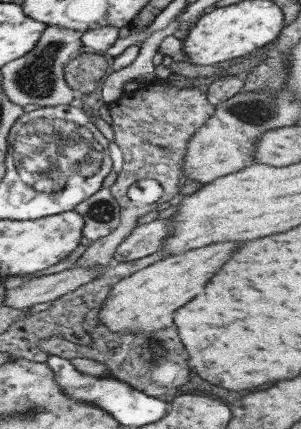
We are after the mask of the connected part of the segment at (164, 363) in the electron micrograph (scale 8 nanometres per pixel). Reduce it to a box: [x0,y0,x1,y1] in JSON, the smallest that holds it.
[39,326,189,396]

